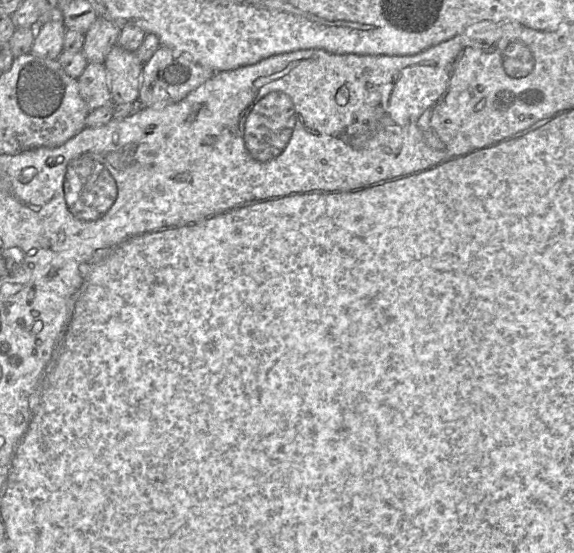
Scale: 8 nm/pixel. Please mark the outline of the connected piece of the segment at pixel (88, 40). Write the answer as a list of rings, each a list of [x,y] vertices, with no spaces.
[[[98,17],[86,32],[81,50],[88,62],[104,63],[112,47],[117,44],[120,32],[119,25]]]

